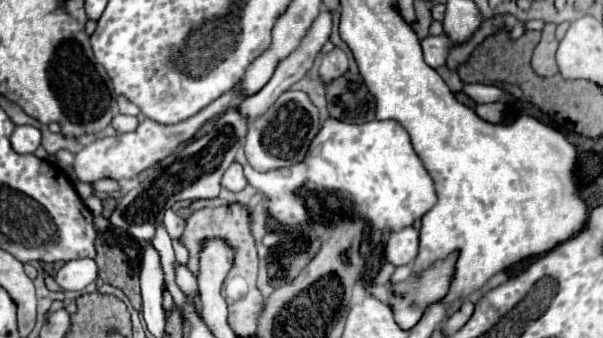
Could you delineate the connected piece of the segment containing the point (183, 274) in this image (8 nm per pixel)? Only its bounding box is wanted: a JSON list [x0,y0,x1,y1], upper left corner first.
[176,266,198,298]

